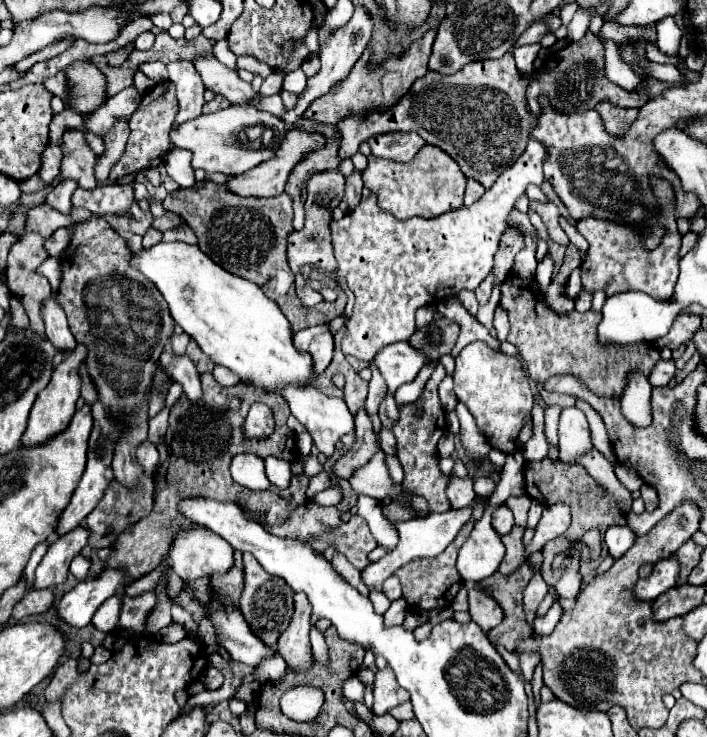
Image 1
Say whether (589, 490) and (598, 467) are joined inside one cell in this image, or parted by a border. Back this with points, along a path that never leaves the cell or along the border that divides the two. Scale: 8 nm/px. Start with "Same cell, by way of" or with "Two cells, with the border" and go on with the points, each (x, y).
Two cells, with the border (576, 463), (586, 468), (594, 477), (594, 480), (600, 486), (603, 486), (609, 495), (612, 495), (612, 498), (616, 500), (622, 510)

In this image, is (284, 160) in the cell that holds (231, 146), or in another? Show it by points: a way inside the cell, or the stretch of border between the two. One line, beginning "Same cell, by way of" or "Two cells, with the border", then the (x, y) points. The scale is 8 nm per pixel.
Two cells, with the border (230, 177), (239, 176), (241, 173), (247, 172), (275, 156), (275, 148), (280, 147), (280, 144), (283, 143), (287, 136), (287, 131)

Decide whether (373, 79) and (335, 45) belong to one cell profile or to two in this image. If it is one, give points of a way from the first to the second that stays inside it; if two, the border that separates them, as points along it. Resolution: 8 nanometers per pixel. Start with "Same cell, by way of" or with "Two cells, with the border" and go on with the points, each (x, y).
Two cells, with the border (303, 117), (304, 112), (318, 98), (329, 94), (348, 77), (356, 62), (362, 57), (365, 49), (369, 48)

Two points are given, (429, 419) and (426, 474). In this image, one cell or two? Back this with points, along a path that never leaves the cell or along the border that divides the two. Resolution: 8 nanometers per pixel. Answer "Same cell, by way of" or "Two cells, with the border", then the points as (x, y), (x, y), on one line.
Same cell, by way of (417, 452), (430, 469)

